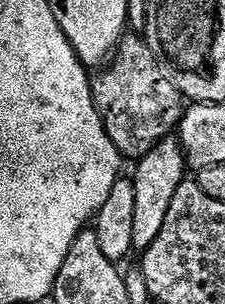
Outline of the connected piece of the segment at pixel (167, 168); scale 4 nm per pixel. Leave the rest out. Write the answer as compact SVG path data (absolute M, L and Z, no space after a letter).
M166 138L136 161L137 173L131 176L135 186L135 223L133 229L133 252L143 254L159 238L159 230L163 230L163 221L167 219L167 210L171 210L171 198L175 198L175 190L187 179L187 161L185 149L180 139Z

